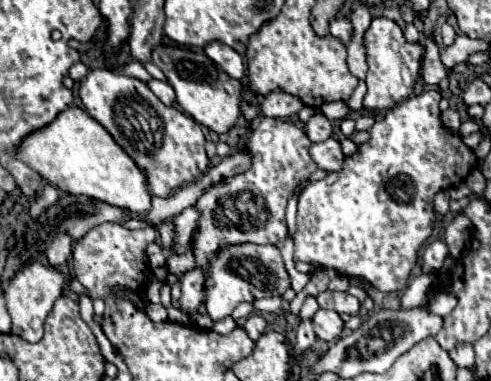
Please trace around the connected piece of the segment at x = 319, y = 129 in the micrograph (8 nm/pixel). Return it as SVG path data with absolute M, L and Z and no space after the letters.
M310 118L308 124L306 124L306 134L312 142L324 142L326 138L330 138L332 134L332 126L328 122L328 118Z

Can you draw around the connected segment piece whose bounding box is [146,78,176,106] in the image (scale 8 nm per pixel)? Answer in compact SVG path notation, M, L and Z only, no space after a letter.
M150 78L148 82L146 82L148 86L150 86L150 90L166 104L166 106L172 106L174 104L174 98L176 98L176 94L174 94L174 90L172 90L172 86L170 84L166 84L166 82L160 82L160 80L154 80L154 78Z

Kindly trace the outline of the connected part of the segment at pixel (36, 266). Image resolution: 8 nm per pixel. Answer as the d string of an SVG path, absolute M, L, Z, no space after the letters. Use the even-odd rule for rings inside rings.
M30 262L22 270L18 270L14 274L14 278L10 280L8 288L4 290L6 308L12 316L12 334L18 334L28 342L38 342L44 334L44 330L42 330L44 320L46 320L48 312L52 310L52 304L56 302L56 298L62 296L66 286L68 286L66 274L60 272L58 268L46 266L42 262Z

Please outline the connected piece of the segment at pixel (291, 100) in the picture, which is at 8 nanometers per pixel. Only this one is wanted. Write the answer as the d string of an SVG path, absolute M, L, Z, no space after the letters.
M270 92L262 100L262 114L268 118L288 118L302 110L302 102L286 92Z

